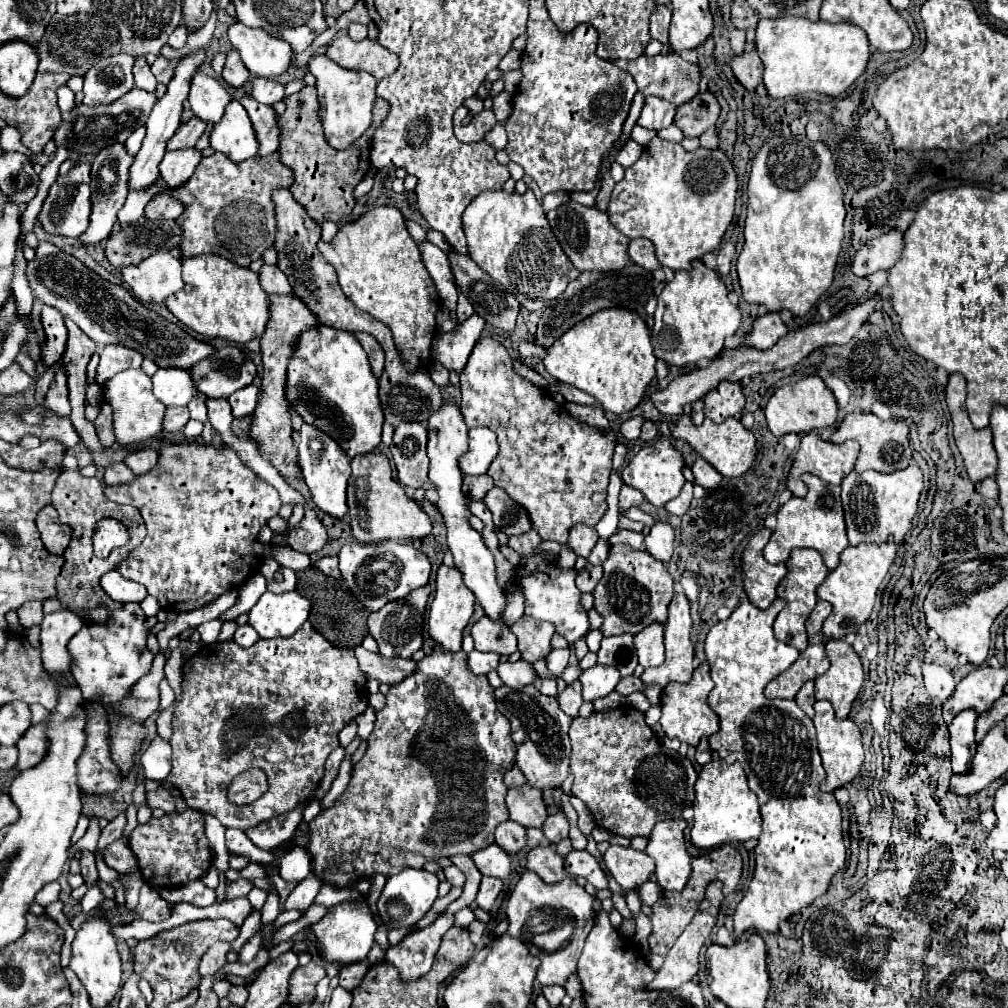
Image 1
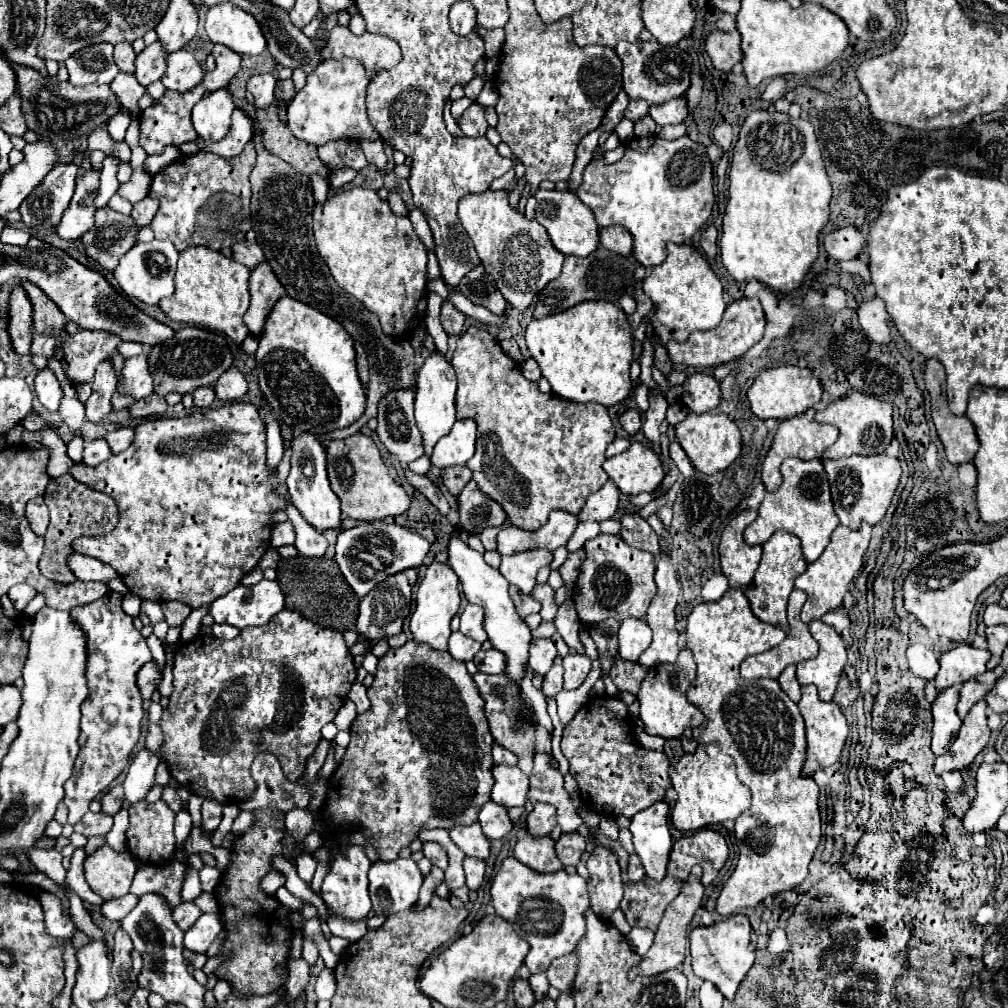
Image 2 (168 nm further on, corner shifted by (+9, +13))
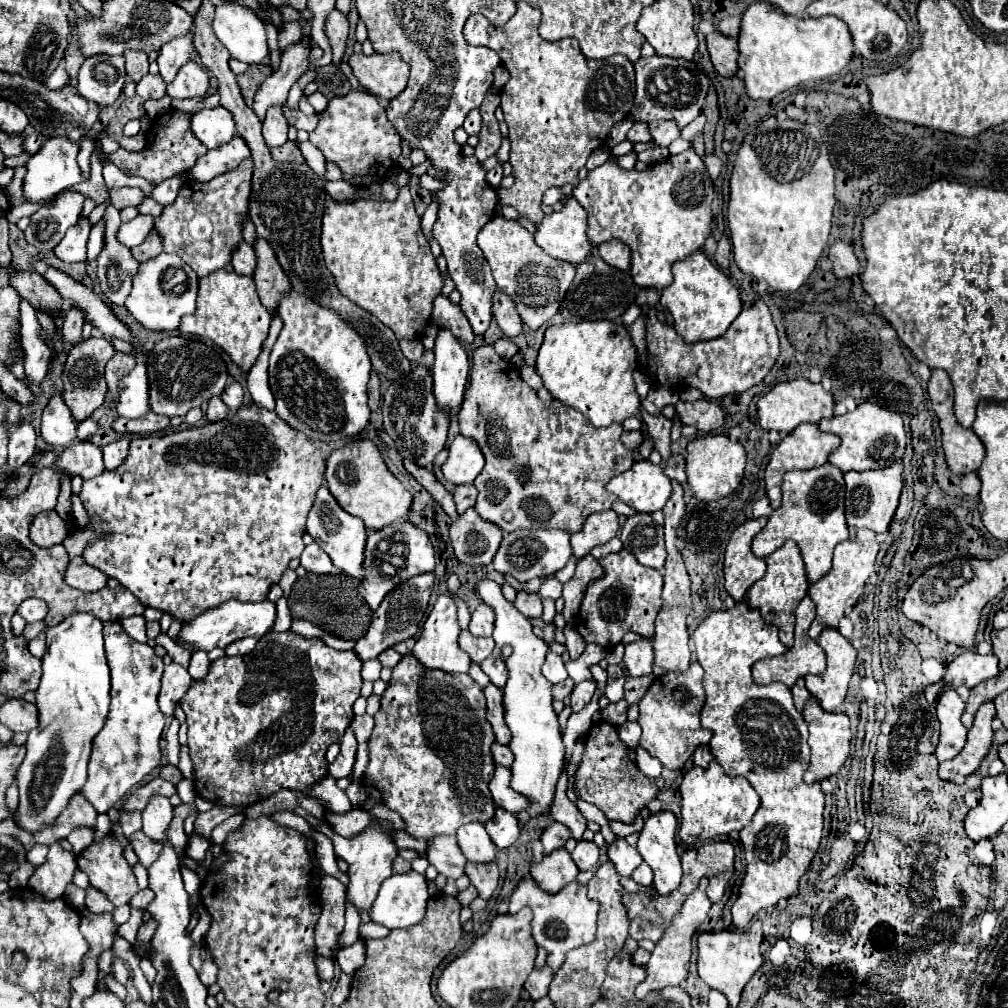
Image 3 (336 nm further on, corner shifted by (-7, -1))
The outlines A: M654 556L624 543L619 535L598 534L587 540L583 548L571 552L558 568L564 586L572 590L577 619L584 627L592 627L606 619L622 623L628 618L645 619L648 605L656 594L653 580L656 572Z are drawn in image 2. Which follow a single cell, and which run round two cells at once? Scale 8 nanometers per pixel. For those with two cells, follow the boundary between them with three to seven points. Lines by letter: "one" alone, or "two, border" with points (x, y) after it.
A: two, border (583, 548), (585, 555), (579, 565), (579, 571), (572, 589)

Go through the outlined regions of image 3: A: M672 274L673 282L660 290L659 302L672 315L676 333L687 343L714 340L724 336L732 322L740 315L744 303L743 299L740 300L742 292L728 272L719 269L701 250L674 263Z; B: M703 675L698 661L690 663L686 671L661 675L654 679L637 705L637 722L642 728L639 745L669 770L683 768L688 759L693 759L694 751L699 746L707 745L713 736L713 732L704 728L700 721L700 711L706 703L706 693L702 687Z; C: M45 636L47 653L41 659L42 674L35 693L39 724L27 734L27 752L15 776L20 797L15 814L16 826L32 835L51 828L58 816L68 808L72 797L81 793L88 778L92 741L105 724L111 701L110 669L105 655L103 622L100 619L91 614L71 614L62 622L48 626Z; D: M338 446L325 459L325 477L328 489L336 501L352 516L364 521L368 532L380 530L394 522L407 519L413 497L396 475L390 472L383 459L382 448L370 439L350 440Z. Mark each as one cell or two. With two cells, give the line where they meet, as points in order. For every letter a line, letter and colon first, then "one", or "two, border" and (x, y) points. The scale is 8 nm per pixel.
A: one
B: one
C: one
D: one

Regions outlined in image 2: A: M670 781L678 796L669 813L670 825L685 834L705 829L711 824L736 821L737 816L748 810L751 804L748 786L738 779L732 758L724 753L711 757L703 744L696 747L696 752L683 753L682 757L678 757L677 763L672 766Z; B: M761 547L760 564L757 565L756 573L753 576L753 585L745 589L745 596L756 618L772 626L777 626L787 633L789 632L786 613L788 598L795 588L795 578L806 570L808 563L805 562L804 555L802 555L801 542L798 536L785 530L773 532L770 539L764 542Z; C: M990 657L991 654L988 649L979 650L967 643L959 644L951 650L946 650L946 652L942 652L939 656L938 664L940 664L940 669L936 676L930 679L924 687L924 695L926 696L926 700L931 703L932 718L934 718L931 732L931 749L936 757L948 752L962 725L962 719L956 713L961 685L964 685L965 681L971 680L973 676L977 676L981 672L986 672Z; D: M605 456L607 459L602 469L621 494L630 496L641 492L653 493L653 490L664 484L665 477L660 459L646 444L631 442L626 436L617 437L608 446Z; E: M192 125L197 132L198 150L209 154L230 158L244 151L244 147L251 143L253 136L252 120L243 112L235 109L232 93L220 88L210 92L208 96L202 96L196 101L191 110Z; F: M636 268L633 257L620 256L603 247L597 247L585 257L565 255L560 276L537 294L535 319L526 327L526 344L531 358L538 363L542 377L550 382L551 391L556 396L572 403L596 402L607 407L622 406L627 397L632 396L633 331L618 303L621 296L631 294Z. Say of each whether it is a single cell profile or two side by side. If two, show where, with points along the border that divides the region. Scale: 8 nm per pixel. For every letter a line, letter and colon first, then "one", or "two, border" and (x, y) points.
A: one
B: one
C: two, border (959, 688), (952, 685), (943, 687), (935, 695), (931, 703)
D: two, border (631, 442), (621, 453), (607, 458)
E: two, border (234, 108), (231, 112), (229, 127), (224, 137), (216, 140), (199, 138)
F: two, border (617, 304), (601, 299), (586, 300), (562, 311), (535, 319)

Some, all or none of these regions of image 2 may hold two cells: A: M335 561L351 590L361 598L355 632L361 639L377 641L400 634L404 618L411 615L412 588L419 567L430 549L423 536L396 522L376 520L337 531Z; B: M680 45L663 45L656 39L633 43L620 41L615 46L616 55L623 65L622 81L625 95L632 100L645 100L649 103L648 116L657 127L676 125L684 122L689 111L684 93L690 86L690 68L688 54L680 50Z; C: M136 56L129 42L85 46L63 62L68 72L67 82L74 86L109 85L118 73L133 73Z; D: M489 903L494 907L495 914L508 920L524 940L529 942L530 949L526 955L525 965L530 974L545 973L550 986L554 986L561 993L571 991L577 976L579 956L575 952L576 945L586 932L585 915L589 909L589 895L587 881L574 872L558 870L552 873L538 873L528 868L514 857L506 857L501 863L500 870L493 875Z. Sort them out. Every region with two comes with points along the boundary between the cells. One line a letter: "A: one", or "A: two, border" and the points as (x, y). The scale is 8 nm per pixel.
A: two, border (418, 567), (408, 567), (388, 575), (365, 596)
B: two, border (683, 96), (669, 99), (664, 103), (649, 105)
C: two, border (114, 45), (112, 57), (116, 66), (121, 71)
D: two, border (574, 951), (572, 950), (564, 955), (557, 956), (545, 969), (545, 973)

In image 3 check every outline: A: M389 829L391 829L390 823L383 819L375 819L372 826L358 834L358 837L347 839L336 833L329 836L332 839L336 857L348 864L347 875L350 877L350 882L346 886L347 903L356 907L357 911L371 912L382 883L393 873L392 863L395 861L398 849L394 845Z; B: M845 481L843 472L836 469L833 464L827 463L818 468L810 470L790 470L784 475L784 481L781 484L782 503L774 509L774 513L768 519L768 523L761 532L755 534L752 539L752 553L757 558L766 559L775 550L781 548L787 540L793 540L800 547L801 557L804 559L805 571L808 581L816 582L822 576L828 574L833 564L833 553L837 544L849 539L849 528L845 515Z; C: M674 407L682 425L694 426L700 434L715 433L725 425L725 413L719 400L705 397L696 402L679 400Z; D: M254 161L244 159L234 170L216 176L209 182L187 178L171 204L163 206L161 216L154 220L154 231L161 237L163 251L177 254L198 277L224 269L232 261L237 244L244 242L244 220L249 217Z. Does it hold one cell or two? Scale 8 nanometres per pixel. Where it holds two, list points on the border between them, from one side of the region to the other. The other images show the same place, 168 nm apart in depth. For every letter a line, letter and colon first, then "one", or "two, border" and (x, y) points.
A: one
B: one
C: one
D: one

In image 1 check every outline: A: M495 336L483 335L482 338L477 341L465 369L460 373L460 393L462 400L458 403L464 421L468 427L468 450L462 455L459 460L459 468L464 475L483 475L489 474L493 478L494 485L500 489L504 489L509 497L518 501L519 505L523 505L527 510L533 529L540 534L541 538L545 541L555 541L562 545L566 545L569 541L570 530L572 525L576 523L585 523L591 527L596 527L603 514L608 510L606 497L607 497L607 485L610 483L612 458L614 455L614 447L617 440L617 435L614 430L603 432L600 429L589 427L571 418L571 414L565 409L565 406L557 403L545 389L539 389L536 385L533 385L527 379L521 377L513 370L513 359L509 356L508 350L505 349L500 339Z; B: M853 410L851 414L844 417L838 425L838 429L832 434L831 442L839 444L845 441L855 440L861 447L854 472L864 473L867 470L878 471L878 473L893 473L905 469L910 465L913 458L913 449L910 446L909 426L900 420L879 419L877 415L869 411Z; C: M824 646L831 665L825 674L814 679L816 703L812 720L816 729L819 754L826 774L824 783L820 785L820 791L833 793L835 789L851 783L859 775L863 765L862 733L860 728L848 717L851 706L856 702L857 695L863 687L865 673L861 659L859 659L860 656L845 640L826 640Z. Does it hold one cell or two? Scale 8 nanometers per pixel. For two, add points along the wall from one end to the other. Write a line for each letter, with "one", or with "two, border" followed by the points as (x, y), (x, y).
A: two, border (468, 429), (474, 426), (487, 426), (496, 435), (498, 452), (488, 466), (487, 473)
B: one
C: two, border (816, 700), (828, 700), (838, 719), (847, 718)

